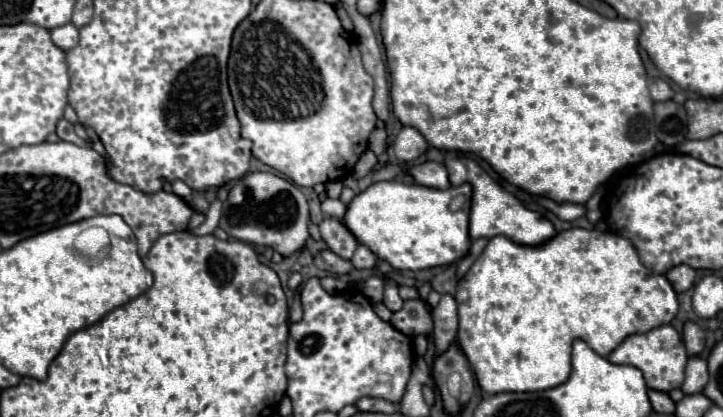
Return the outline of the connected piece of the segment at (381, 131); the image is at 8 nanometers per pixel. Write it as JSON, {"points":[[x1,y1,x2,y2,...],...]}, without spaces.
{"points":[[379,126,371,132,371,138,369,138,369,148,375,152,375,156,381,156,383,150,385,150,385,140,387,140,387,134,385,134,385,128]]}

